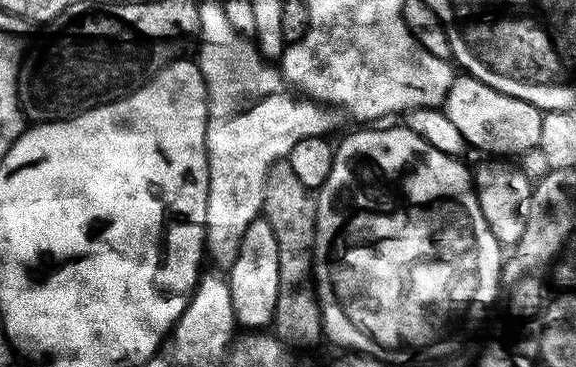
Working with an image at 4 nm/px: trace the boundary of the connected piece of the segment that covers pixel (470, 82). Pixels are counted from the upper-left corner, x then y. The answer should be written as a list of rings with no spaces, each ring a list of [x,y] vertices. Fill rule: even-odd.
[[[469,75],[455,76],[443,98],[441,112],[446,112],[450,125],[471,145],[494,159],[518,159],[529,148],[538,147],[540,141],[540,123],[543,111],[524,99],[516,99],[512,95],[504,95],[496,91],[496,87],[488,87],[488,83],[480,83],[480,79]]]

